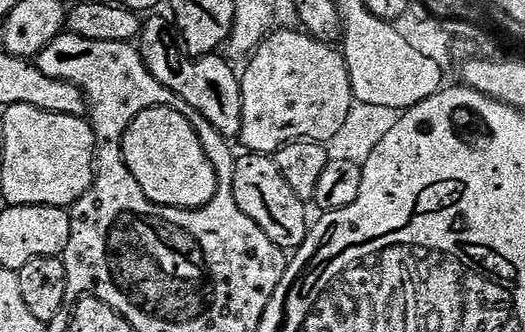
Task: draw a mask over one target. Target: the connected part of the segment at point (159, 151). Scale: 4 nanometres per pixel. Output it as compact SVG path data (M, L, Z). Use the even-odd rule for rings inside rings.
M150 107L141 111L132 120L122 139L122 157L132 172L136 182L140 183L141 192L156 205L168 205L170 208L200 208L209 205L218 192L218 175L204 153L198 132L191 123L174 108Z

